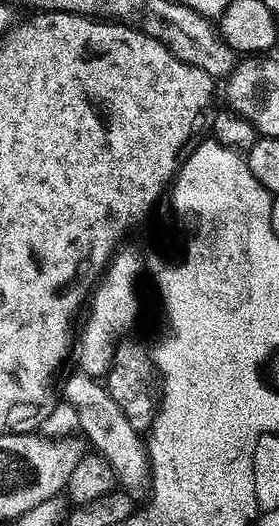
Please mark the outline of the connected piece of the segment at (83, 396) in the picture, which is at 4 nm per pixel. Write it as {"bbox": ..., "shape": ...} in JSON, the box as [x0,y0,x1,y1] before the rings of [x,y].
{"bbox":[62,371,150,482],"shape":[[[79,371],[73,373],[73,377],[65,385],[63,382],[62,397],[72,404],[72,409],[80,420],[80,427],[85,433],[83,436],[87,444],[107,458],[117,482],[142,480],[145,482],[150,475],[150,458],[145,438],[137,429],[130,427],[130,419],[122,415],[118,403],[110,399],[107,388],[97,378]]]}

